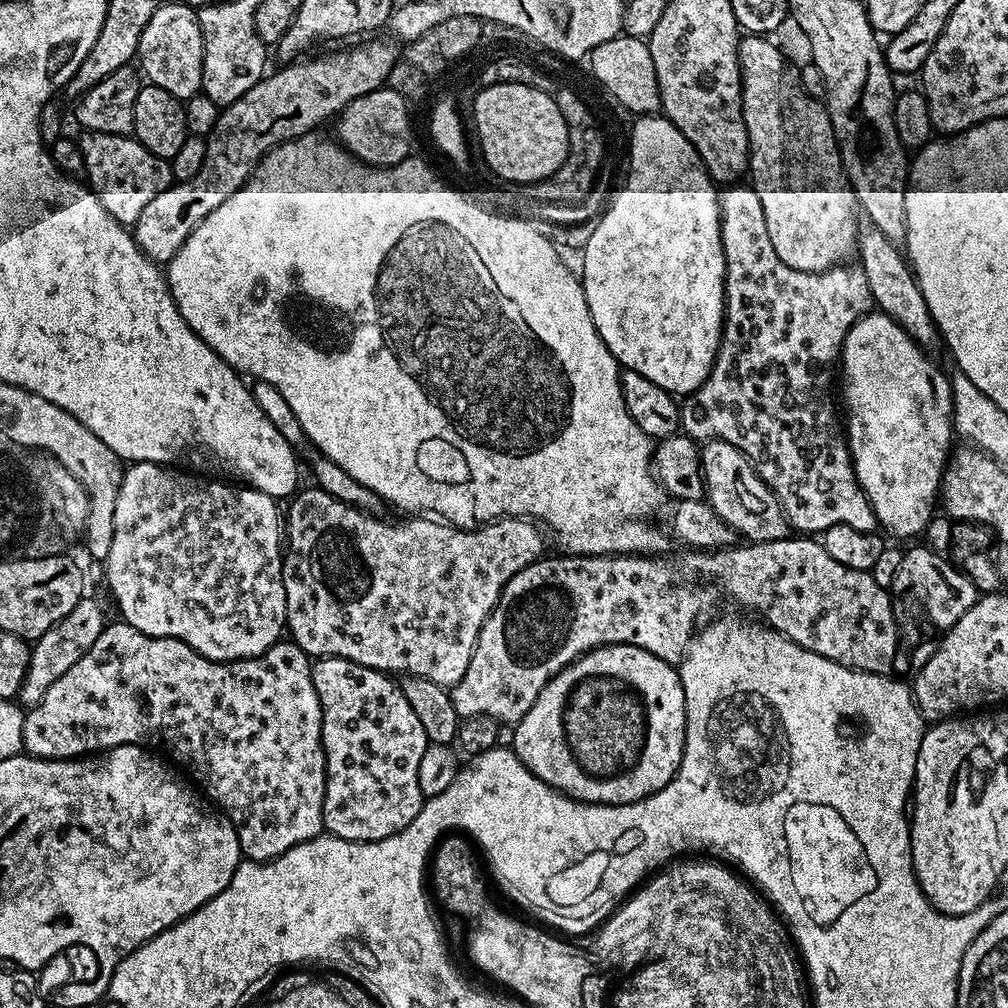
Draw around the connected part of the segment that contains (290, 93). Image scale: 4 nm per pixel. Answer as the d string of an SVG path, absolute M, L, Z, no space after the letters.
M376 38L353 43L356 45L349 52L332 52L317 60L285 63L281 72L269 71L263 80L246 90L238 102L227 105L216 119L214 130L206 137L205 161L201 169L189 180L174 182L162 190L158 198L153 198L146 210L138 214L134 235L136 245L144 251L146 258L166 266L174 254L182 250L182 242L190 238L202 218L206 218L210 210L218 210L230 194L237 192L273 148L287 140L299 140L301 136L309 135L315 124L339 117L354 98L362 98L375 88L385 87L398 48L391 39L372 39Z

